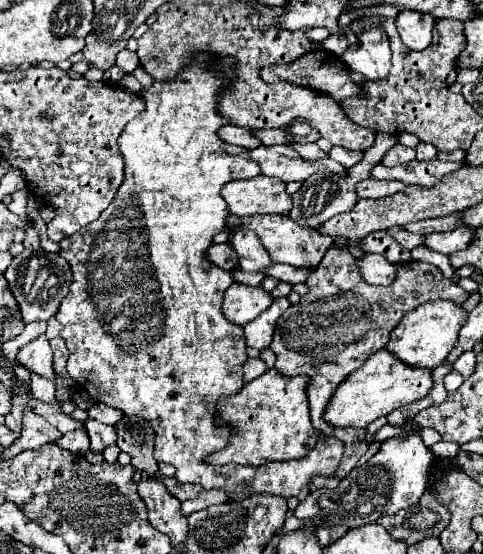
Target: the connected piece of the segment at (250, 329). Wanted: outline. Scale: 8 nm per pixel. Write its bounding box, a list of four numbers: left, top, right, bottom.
[243,298,289,350]

